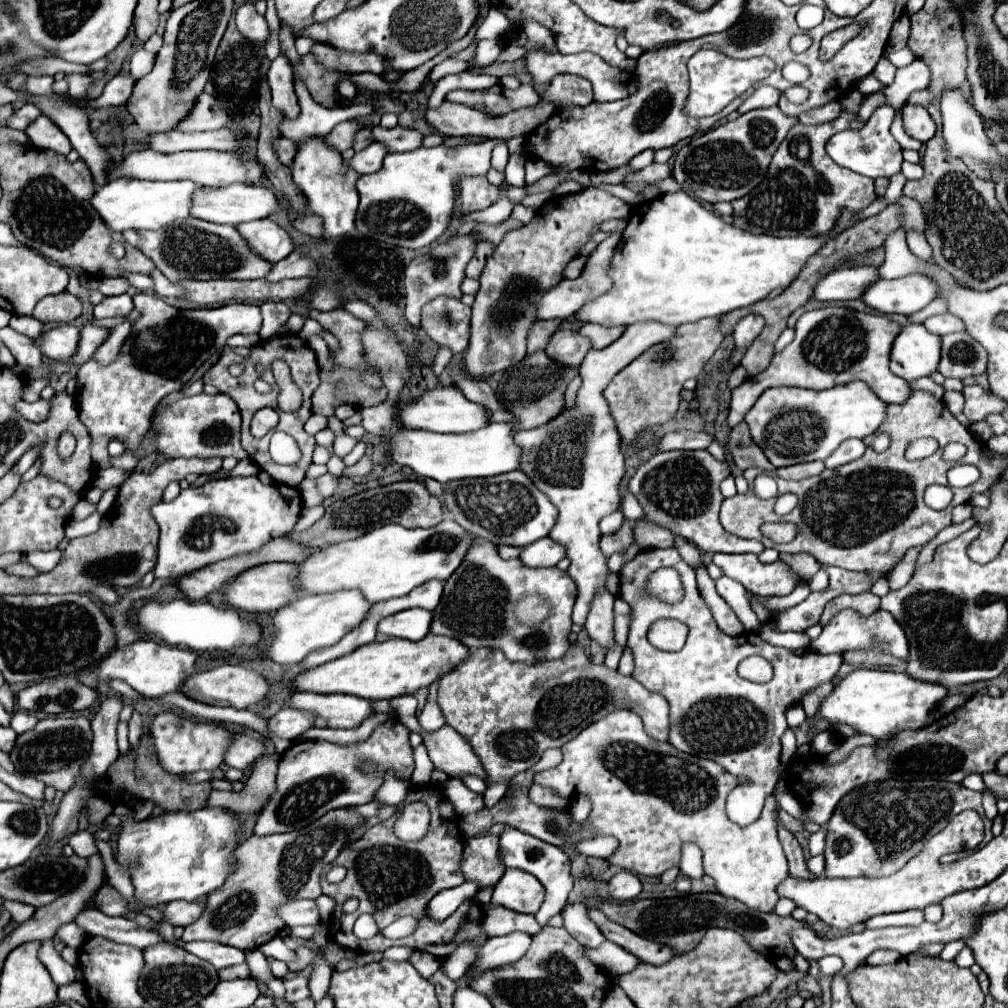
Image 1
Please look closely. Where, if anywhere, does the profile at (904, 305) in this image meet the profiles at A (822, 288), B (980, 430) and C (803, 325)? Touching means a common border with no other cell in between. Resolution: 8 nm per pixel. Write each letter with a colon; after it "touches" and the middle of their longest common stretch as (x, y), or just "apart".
A: touches (869, 287)
B: apart
C: touches (881, 312)

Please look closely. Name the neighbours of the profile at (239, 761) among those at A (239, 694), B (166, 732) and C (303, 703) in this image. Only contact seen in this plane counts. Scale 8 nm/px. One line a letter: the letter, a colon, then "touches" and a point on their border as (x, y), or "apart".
A: apart
B: touches (228, 747)
C: apart

